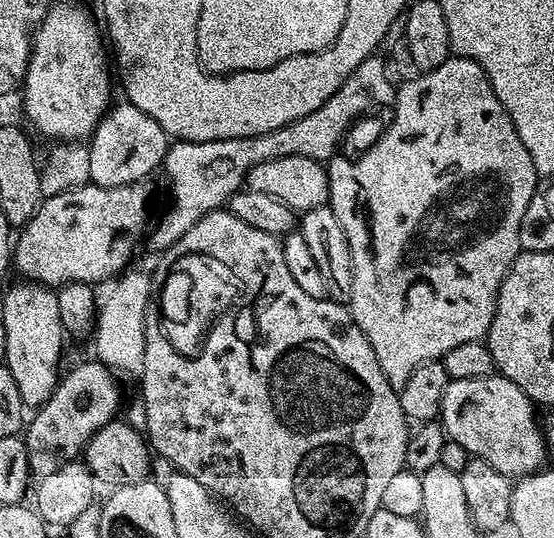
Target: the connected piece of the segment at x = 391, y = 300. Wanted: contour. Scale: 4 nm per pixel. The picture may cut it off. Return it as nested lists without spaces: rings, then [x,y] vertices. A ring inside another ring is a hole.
[[[453,55],[442,66],[429,72],[413,75],[413,80],[402,83],[396,89],[396,102],[392,121],[388,129],[377,138],[357,160],[347,160],[343,154],[337,154],[327,161],[328,170],[328,204],[334,210],[338,222],[342,222],[342,230],[346,234],[346,242],[352,251],[352,269],[354,270],[354,286],[350,311],[354,322],[366,334],[374,354],[378,358],[378,366],[382,366],[382,374],[386,374],[386,382],[399,390],[406,386],[406,378],[431,360],[440,360],[454,346],[462,346],[462,342],[483,341],[490,330],[490,322],[494,318],[496,300],[500,296],[500,287],[510,270],[510,266],[520,255],[520,227],[526,214],[526,206],[530,206],[530,198],[538,183],[538,173],[526,146],[522,146],[522,138],[514,130],[514,122],[510,122],[510,114],[498,102],[494,90],[490,86],[488,76],[478,62],[465,56]]]

